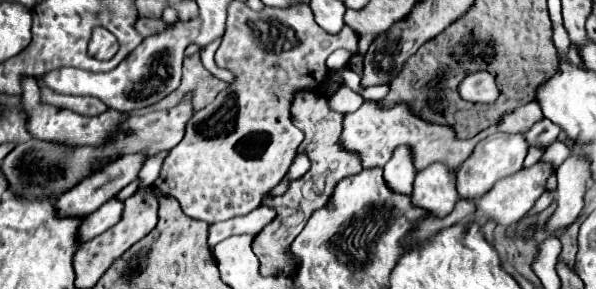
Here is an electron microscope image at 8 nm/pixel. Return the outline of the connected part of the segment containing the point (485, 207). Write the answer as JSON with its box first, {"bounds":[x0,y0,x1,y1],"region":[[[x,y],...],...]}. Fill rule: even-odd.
{"bounds":[475,160,553,226],"region":[[[539,160],[537,164],[533,164],[529,168],[521,168],[513,176],[507,176],[503,180],[499,180],[495,184],[495,188],[491,188],[491,192],[487,192],[487,196],[483,196],[477,202],[475,220],[483,222],[483,218],[493,218],[501,226],[509,226],[509,224],[517,222],[519,218],[523,218],[533,208],[533,204],[537,202],[537,198],[545,192],[545,184],[547,184],[547,180],[551,176],[553,176],[553,166],[549,162]]]}

